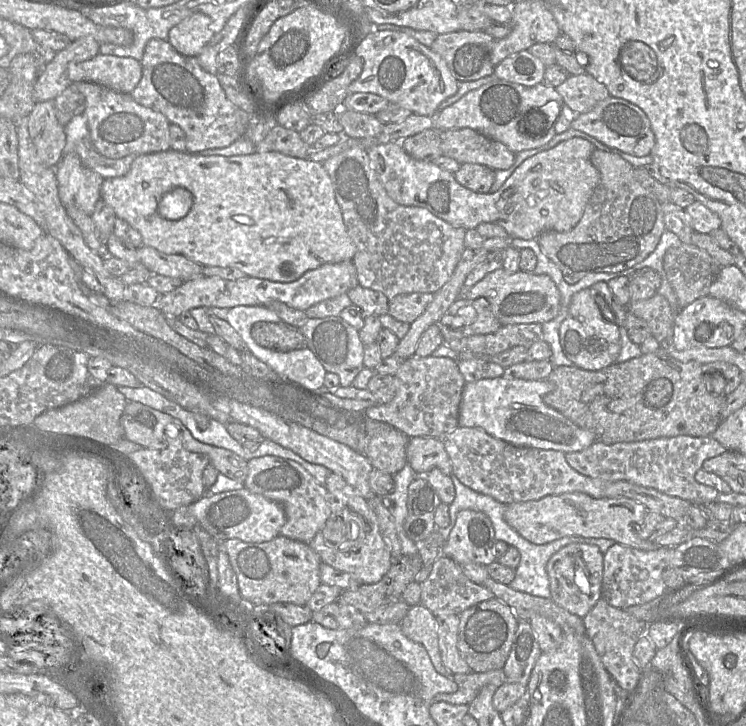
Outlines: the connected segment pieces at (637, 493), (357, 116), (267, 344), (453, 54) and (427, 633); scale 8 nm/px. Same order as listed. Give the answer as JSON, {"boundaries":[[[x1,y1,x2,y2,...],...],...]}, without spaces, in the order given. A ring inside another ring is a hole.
{"boundaries":[[[458,426,452,432,441,434,438,439,444,444,445,450,449,455,453,467,453,474,462,483,504,504,534,501,549,495,580,492,596,499,628,497,644,504,648,511,660,513,665,518,669,517,677,521,683,520,690,506,693,504,688,500,668,496,656,489,639,486,631,482,623,480,608,482,582,475,567,463,565,453,562,451,538,449,534,447,518,447,491,436,482,428]],[[339,105,333,113,343,126,343,135,351,138,372,138,380,135,385,124,376,115,347,110]],[[258,321,251,327,251,337,260,346,278,352,307,347,307,341,301,330,285,321]],[[458,30,439,34,429,48,442,57,452,75,458,81,467,82,493,74,495,66,491,62,491,53,495,41,496,40,485,31]],[[422,604,410,606,400,622,402,632,410,640,423,645,435,670,452,679,453,673,442,662,438,644,438,623,434,614]]]}

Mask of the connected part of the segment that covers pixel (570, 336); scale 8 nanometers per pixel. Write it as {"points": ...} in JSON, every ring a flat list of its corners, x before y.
{"points":[[586,288,574,294,568,315,559,330,564,355,574,366,588,371,598,371,612,365,621,350,619,327,604,319,595,299,596,294,593,288]]}

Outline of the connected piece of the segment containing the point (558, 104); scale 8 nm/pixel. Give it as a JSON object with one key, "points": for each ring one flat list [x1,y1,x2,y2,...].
{"points":[[495,78,469,91,458,101,433,114,433,127,439,130,471,128,501,142,515,154,547,144,555,135,555,123,561,115,564,101,553,86,543,82,524,86]]}

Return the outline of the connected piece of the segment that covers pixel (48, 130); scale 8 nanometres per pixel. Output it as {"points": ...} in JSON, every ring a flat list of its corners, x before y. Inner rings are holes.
{"points":[[54,100,35,103,28,116,28,131,41,162,55,168,64,156,66,133,57,120]]}

